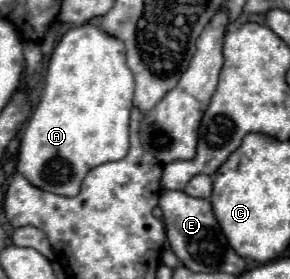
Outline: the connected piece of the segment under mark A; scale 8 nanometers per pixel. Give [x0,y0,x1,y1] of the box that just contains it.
[18,24,134,196]

